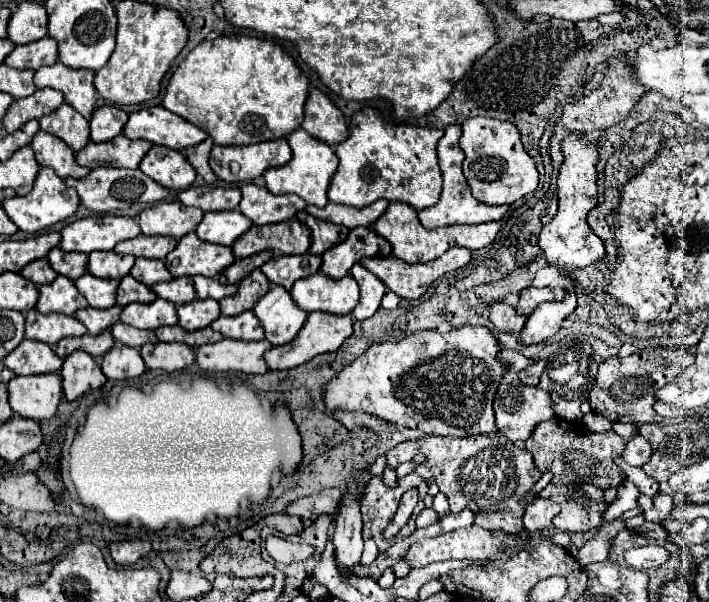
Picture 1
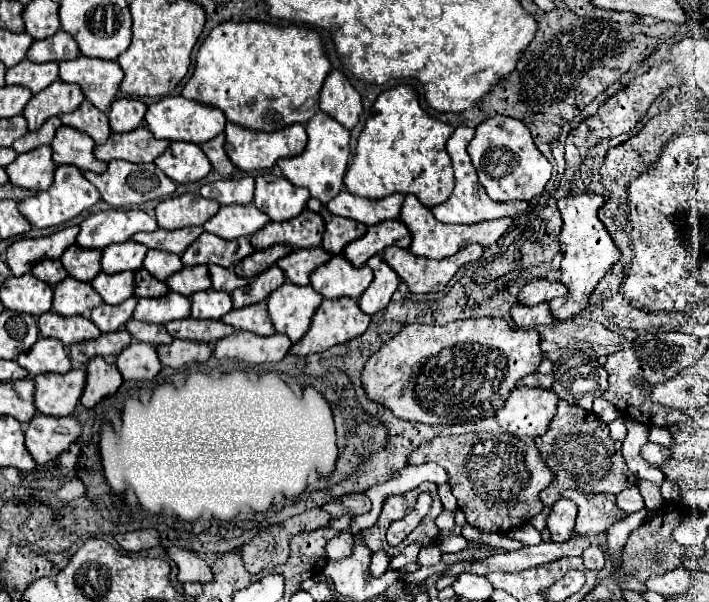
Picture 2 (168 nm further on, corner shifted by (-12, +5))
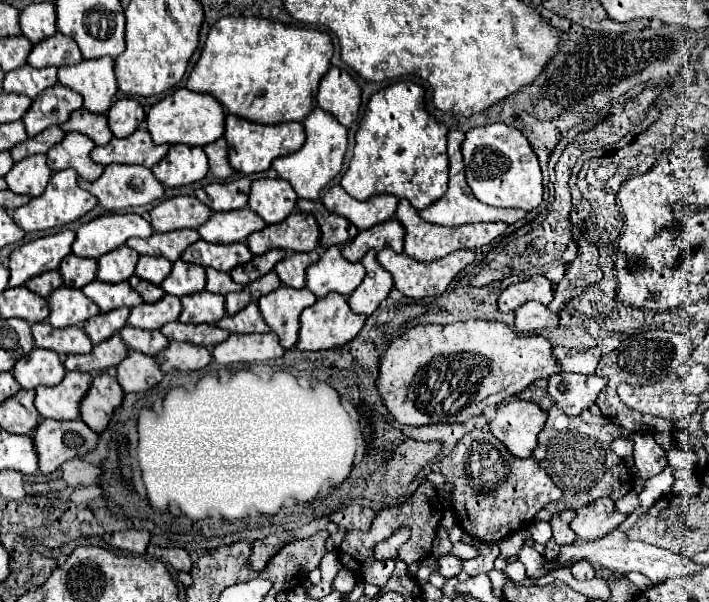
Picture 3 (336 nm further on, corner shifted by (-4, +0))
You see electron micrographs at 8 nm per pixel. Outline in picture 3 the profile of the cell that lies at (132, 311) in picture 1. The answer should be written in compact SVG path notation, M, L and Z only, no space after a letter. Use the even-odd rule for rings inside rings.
M164 296L156 304L142 304L130 310L128 324L134 328L144 328L144 330L156 330L162 328L168 322L178 320L182 310L180 298L178 296Z

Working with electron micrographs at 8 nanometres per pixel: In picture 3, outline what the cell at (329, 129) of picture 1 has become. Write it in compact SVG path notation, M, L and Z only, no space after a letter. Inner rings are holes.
M330 68L320 82L316 102L322 110L328 110L340 124L350 126L360 110L360 86L342 68Z

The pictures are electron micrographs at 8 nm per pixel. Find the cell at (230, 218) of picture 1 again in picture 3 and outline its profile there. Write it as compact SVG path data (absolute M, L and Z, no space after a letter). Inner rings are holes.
M246 206L230 212L214 212L210 220L198 228L198 234L212 244L234 244L244 242L252 232L264 226L266 222Z

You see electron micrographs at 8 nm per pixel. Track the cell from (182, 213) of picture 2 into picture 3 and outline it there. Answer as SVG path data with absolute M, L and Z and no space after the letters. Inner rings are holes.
M176 196L156 204L150 212L156 232L172 232L180 228L198 228L212 216L212 210L198 198Z

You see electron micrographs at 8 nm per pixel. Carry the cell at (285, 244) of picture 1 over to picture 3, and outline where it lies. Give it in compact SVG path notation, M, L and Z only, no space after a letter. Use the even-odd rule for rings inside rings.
M294 212L278 224L268 224L264 230L248 236L248 248L252 254L264 254L272 248L310 252L320 244L320 228L312 214Z

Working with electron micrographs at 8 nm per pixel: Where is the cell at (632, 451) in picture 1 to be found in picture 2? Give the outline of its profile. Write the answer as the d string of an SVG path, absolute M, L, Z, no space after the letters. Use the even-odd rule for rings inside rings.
M648 441L648 443L642 447L640 455L642 455L648 463L660 467L670 453L668 453L668 447L662 447L662 445L656 445L656 443L650 443L650 441Z

